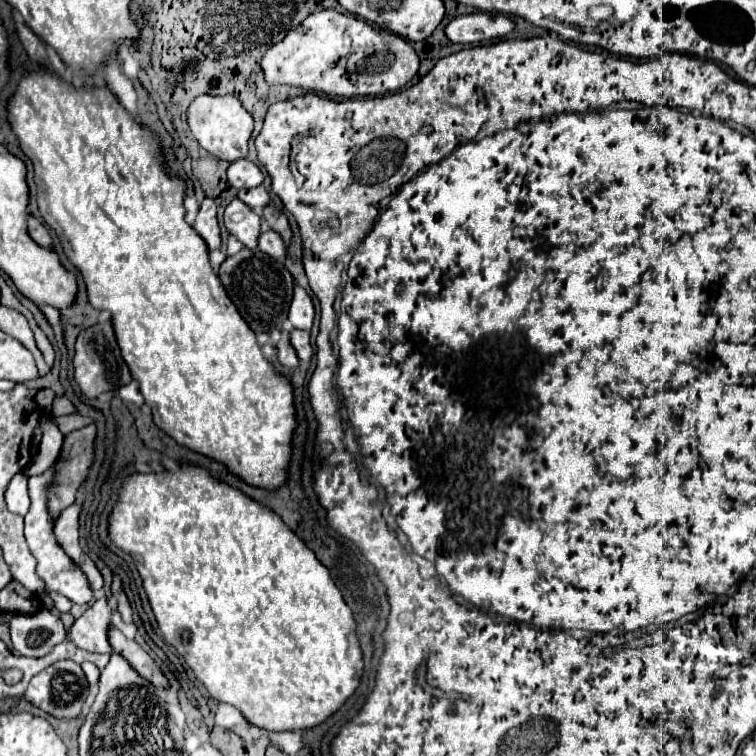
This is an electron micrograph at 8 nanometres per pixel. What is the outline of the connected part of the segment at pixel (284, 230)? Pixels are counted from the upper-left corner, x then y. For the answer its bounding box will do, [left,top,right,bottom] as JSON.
[264,204,292,244]

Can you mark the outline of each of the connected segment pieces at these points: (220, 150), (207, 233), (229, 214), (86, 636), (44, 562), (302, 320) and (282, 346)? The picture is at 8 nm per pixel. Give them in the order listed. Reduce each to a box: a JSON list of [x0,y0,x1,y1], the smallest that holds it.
[[188,96,254,162],[194,198,220,250],[224,198,260,248],[68,596,112,650],[24,464,94,604],[288,286,316,330],[276,330,300,368]]

